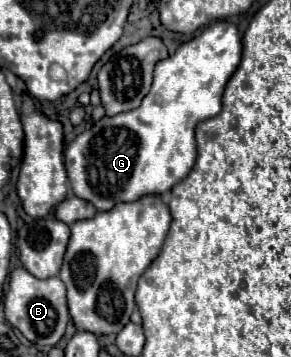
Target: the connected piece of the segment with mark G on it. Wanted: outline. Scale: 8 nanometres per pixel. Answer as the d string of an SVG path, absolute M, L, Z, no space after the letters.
M219 20L209 24L193 40L181 44L173 56L157 62L151 92L145 96L139 108L117 114L113 118L103 116L99 124L81 132L67 146L65 168L67 168L73 192L83 200L93 202L97 210L109 210L117 204L117 200L131 202L147 194L169 192L173 184L177 184L191 172L197 156L195 126L197 122L213 118L221 112L221 96L223 96L225 84L229 82L229 78L233 76L233 72L241 62L241 52L243 52L243 44L241 44L241 34L237 26L231 22Z

